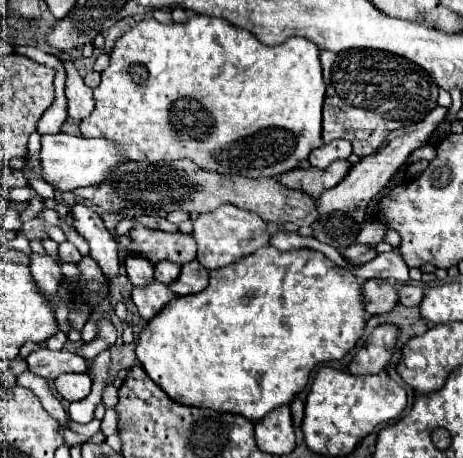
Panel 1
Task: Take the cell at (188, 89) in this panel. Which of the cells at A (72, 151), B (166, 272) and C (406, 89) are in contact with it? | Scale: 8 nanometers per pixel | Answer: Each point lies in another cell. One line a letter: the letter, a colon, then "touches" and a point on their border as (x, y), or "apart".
A: touches (108, 141)
B: apart
C: touches (324, 96)

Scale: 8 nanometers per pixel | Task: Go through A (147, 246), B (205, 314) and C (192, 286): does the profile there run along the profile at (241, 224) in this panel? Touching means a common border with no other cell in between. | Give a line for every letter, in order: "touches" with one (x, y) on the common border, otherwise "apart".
A: touches (196, 245)
B: touches (240, 258)
C: touches (202, 264)

